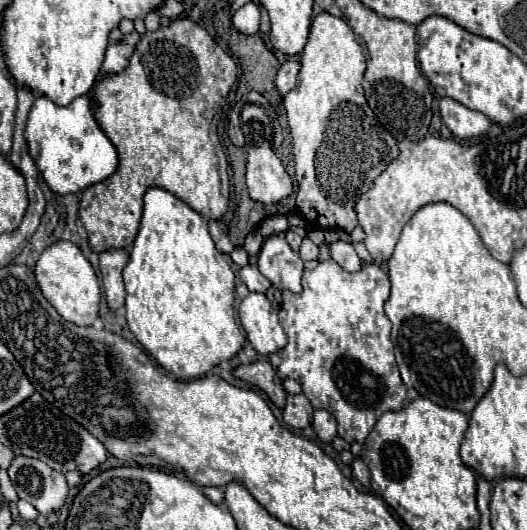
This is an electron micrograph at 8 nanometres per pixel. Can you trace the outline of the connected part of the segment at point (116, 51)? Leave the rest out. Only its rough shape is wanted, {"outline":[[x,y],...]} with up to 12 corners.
{"outline":[[138,32],[110,44],[96,82],[128,66]]}

